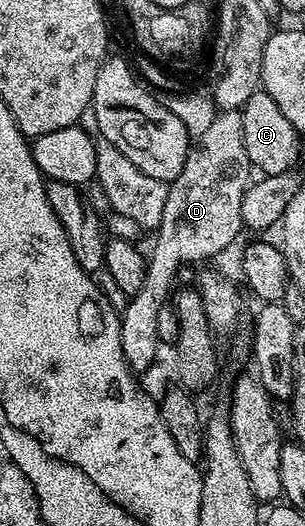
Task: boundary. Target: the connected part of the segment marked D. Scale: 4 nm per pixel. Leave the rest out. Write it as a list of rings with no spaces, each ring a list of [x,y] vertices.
[[[223,111],[215,114],[211,127],[200,136],[196,142],[191,146],[190,151],[186,154],[184,161],[184,169],[180,169],[180,173],[169,184],[170,192],[168,193],[168,201],[164,201],[164,217],[160,217],[160,225],[156,228],[156,235],[158,235],[158,248],[154,252],[149,252],[148,262],[146,264],[146,280],[144,281],[144,289],[140,289],[140,293],[129,296],[125,300],[126,308],[123,306],[120,311],[120,318],[122,324],[120,325],[120,345],[124,349],[124,361],[130,366],[131,372],[139,373],[138,371],[146,371],[154,363],[154,358],[158,355],[160,344],[158,341],[158,334],[156,333],[156,317],[160,313],[160,309],[167,306],[171,302],[172,292],[175,290],[176,276],[183,269],[189,268],[190,263],[202,263],[205,259],[210,259],[213,255],[218,255],[221,251],[226,250],[230,243],[237,237],[238,233],[244,229],[242,222],[242,205],[243,197],[246,196],[246,190],[252,181],[252,168],[248,161],[248,153],[245,152],[244,146],[244,131],[242,114],[239,111]]]

